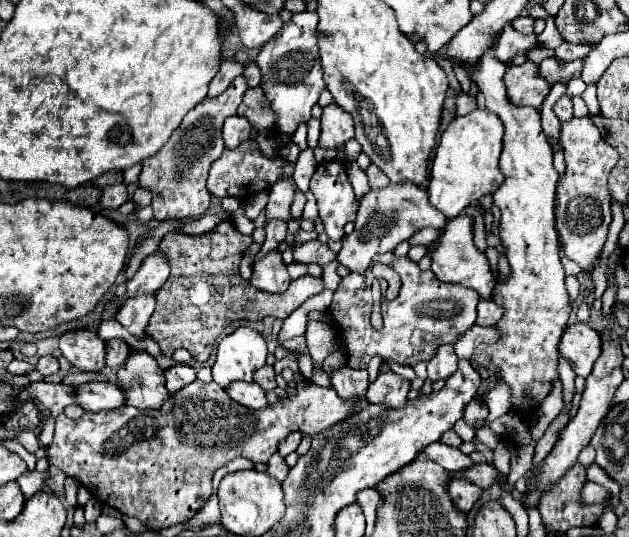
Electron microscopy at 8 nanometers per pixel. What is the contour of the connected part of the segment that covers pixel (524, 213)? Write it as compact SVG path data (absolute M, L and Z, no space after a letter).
M489 49L473 75L479 91L485 95L487 109L493 111L505 125L503 153L499 159L499 169L505 175L503 185L493 193L493 203L501 211L499 237L505 247L505 255L511 267L511 275L495 285L493 301L505 309L503 317L493 325L499 331L499 341L491 345L479 345L471 363L487 369L489 379L481 383L477 397L483 399L497 381L505 381L511 389L511 409L505 413L495 433L503 433L503 439L511 441L515 447L529 445L529 425L525 423L525 409L537 409L553 389L553 381L559 379L559 339L567 327L571 313L571 299L565 289L565 273L559 261L557 231L553 217L553 199L557 187L557 171L553 169L553 153L547 137L541 129L541 115L533 107L515 107L509 103L503 75L507 65L493 57Z

